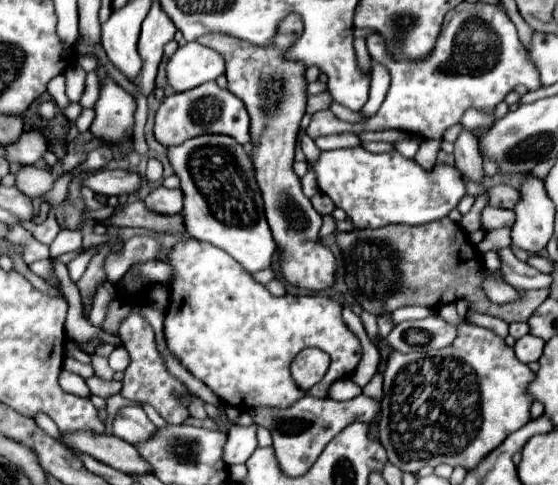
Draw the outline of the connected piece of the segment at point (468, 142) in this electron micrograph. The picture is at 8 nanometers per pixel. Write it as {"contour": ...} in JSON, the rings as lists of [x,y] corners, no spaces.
{"contour":[[[467,129],[461,131],[459,139],[455,141],[455,167],[459,169],[459,173],[469,179],[469,181],[477,181],[481,183],[485,173],[483,173],[483,161],[477,149],[477,137],[473,133],[469,133]]]}

